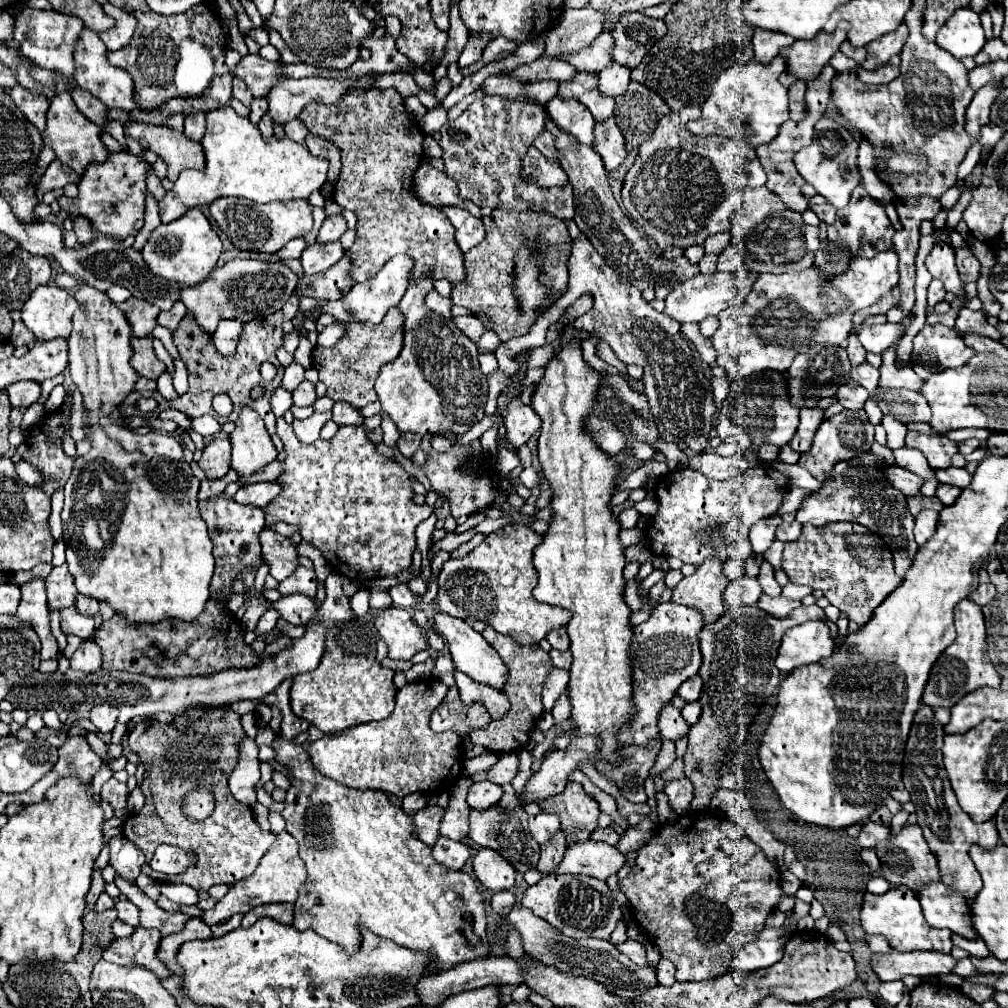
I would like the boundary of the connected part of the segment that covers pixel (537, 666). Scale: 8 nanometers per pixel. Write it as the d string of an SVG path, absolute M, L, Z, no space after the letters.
M486 627L482 631L482 635L498 651L498 655L504 659L504 663L508 667L508 683L504 685L504 693L510 701L510 709L508 709L508 715L504 715L504 719L492 719L488 723L488 727L484 727L480 731L472 731L470 739L472 739L472 745L482 745L496 755L518 753L518 751L524 751L526 745L530 743L532 729L536 727L536 721L544 713L542 687L544 687L548 673L554 669L554 665L550 661L550 655L546 651L542 651L538 645L524 647L524 645L516 643L514 639L500 635L492 627Z

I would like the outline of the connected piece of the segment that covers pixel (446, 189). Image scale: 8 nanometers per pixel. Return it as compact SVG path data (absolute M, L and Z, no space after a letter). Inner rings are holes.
M424 161L418 167L414 177L416 177L418 195L422 197L424 203L442 207L442 205L450 205L450 197L452 197L452 205L470 211L478 219L482 217L480 207L476 207L476 203L468 203L468 199L460 199L460 191L456 191L456 181L444 175L444 171L434 169L428 161Z

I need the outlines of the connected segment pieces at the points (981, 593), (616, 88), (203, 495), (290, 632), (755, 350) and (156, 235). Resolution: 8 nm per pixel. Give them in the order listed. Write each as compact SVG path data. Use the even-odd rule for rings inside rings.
M986 583L986 585L980 585L976 591L972 591L970 599L980 603L980 605L986 605L986 603L990 603L994 599L994 595L996 595L996 587L992 583Z
M610 63L602 73L600 73L600 93L608 97L618 97L628 89L630 83L630 69L622 67L618 63Z
M230 469L228 475L221 479L204 479L201 481L200 490L198 493L199 500L207 500L210 497L216 497L219 493L223 492L228 483L237 481L238 474L233 469Z
M278 619L278 623L276 623L276 627L286 635L286 637L290 637L290 639L296 639L296 637L300 637L300 635L304 635L304 627L296 627L296 625L290 625L290 623L284 623L284 619Z
M892 249L874 255L872 259L852 257L840 275L830 275L822 269L782 275L764 273L756 279L744 305L730 307L718 315L720 327L712 335L712 345L718 353L716 363L726 369L732 381L766 369L788 371L798 353L818 343L840 345L852 329L852 315L890 293L896 287L898 277L898 259ZM802 285L810 287L810 293L818 287L818 299L806 295L806 299L798 303L798 291Z
M190 209L180 219L166 225L164 223L158 225L150 233L142 249L142 257L154 275L160 275L168 281L176 281L182 287L190 287L190 285L202 283L210 275L210 271L214 269L220 257L220 251L222 251L222 241L214 233L206 215L200 209Z

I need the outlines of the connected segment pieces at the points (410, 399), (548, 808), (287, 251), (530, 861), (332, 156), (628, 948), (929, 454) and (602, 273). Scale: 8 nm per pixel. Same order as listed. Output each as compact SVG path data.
M426 275L426 279L422 279L422 281L410 281L408 291L404 293L402 301L398 303L398 309L400 309L400 313L404 315L404 347L402 347L402 351L400 351L400 355L396 357L394 363L386 363L386 365L380 369L374 389L376 389L376 393L378 393L378 401L380 401L380 405L382 405L382 411L388 413L388 417L396 423L396 427L398 427L400 433L420 433L420 435L438 433L438 431L466 433L474 423L482 421L482 417L484 417L484 405L486 405L486 397L488 397L488 377L480 371L478 347L476 347L476 343L474 343L472 339L464 337L464 333L452 323L452 317L444 317L444 315L440 315L440 313L434 313L434 311L430 311L430 309L424 305L424 297L426 297L428 291L432 291L432 281L428 279L428 275Z
M568 783L560 795L542 799L538 805L542 811L560 817L568 847L580 841L588 841L592 831L598 827L600 807L596 799L588 795L578 783Z
M296 237L292 241L288 241L288 247L282 249L282 257L300 257L300 251L306 247L304 237Z
M504 785L504 795L496 807L490 807L488 811L476 811L470 809L470 831L468 837L480 845L498 851L518 873L526 873L528 869L536 867L540 859L540 845L532 839L528 831L528 813L522 809L518 795L514 793L512 785Z
M308 135L308 149L314 153L314 155L320 155L324 159L330 161L330 169L328 169L328 181L322 189L330 189L336 181L338 181L338 175L340 175L340 149L326 141L326 139L320 139L320 137L314 137L314 135Z
M626 941L626 943L622 943L622 945L618 945L618 951L622 953L622 955L626 955L632 963L636 963L638 967L648 967L650 963L648 963L648 959L646 959L646 949L644 949L644 945L642 943L638 943L638 941Z
M908 431L906 435L906 447L920 449L924 457L928 459L932 469L944 469L950 467L950 459L956 453L956 443L944 437L928 437L916 431Z
M580 235L572 243L568 273L568 289L556 301L556 305L552 305L544 317L537 318L526 335L510 339L496 349L500 369L504 369L508 375L514 375L518 370L514 355L530 347L543 346L550 323L554 323L564 313L564 307L570 307L572 302L590 291L594 295L594 307L586 315L578 317L578 329L600 335L600 339L612 347L622 363L640 365L644 369L644 391L654 417L672 437L682 439L692 451L702 453L706 449L716 411L710 393L712 375L708 375L708 367L702 363L702 359L696 357L696 351L686 343L686 339L682 339L680 323L650 307L650 303L646 303L646 299L642 297L642 291L624 281L612 267L608 267L584 235Z

